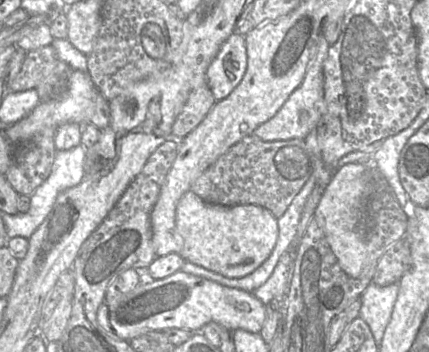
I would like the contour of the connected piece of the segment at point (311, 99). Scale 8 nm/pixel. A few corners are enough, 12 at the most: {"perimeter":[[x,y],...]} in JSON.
{"perimeter":[[322,34],[301,84],[253,135],[305,139],[325,113]]}

